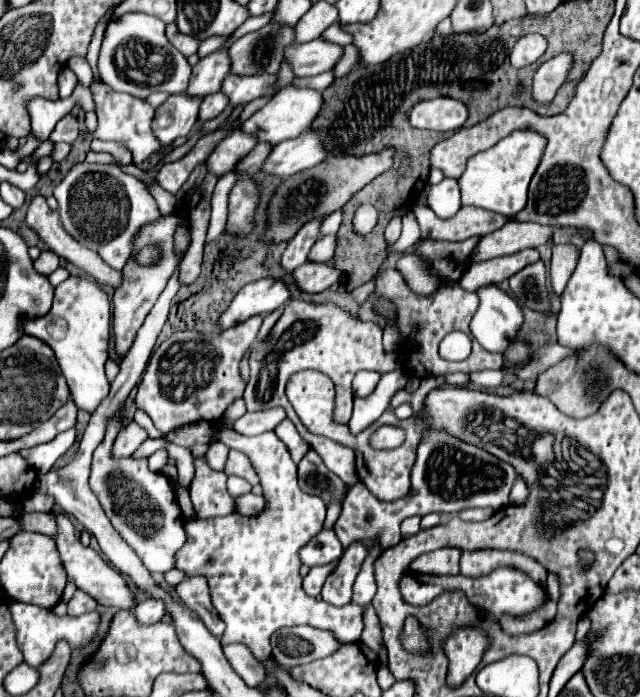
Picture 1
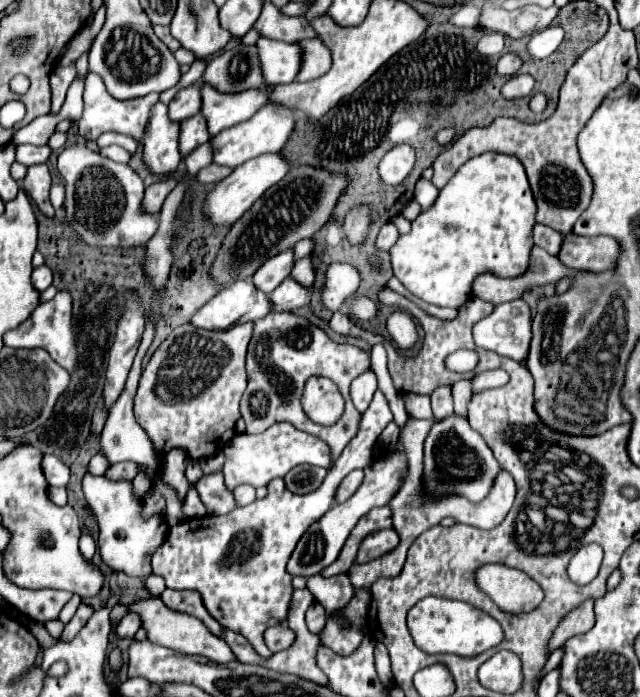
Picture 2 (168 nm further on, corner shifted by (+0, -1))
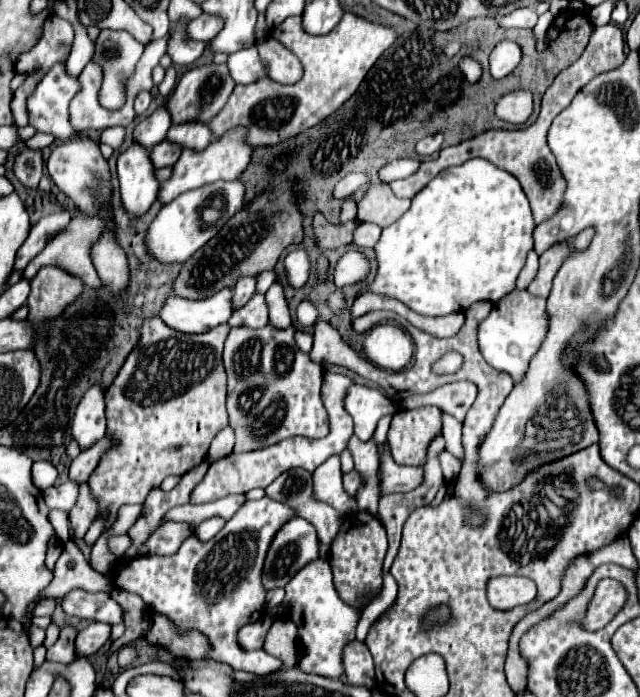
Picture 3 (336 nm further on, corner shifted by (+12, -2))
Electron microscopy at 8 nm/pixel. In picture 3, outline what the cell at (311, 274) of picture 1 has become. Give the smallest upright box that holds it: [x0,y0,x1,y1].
[230,295,268,327]

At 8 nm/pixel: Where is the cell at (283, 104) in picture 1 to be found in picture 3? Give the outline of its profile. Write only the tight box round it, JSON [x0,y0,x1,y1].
[158,125,254,203]

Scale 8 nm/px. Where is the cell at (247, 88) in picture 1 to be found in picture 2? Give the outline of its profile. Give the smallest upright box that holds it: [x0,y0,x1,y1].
[200,86,268,136]

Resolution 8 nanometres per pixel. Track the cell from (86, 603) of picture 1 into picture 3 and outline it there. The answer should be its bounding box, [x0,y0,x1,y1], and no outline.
[46,625,78,663]

